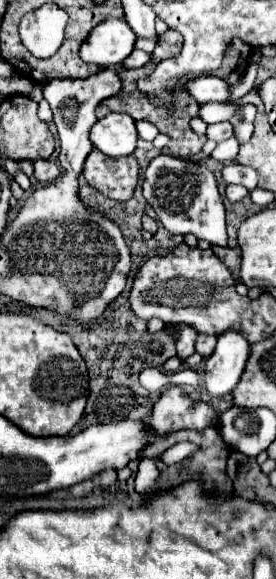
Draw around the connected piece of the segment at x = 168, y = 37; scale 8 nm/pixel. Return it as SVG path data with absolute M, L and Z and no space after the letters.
M168 30L164 34L158 36L158 42L156 42L156 50L152 54L152 62L148 66L144 66L144 76L150 76L152 70L158 66L160 60L166 60L166 58L174 58L178 56L182 50L182 36L176 32L176 30Z

